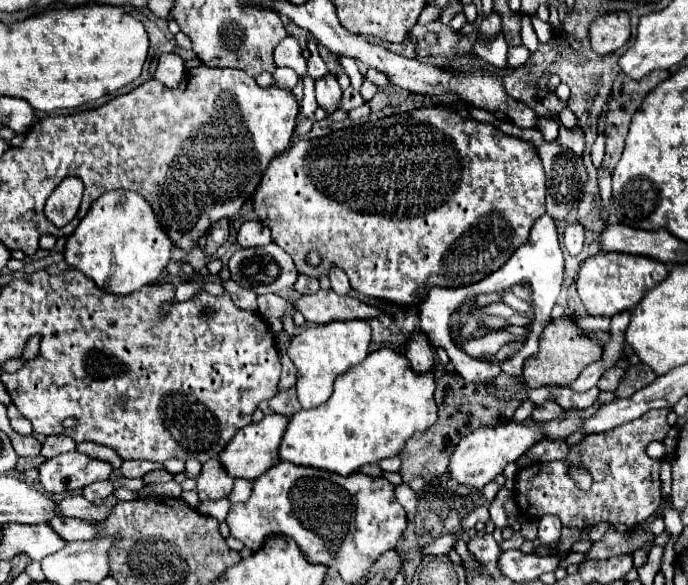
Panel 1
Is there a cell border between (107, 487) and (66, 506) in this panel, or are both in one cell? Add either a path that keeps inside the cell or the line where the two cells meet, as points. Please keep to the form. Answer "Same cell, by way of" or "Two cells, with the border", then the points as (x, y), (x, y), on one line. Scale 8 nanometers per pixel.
Two cells, with the border (81, 493), (85, 498), (87, 498), (87, 500), (90, 500), (94, 503), (98, 503)

